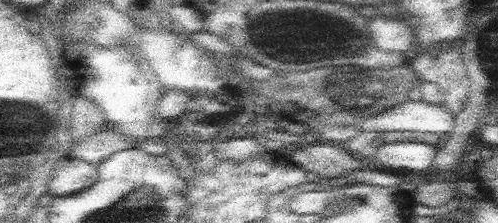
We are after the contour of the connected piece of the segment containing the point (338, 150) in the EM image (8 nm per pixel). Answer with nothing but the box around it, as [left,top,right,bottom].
[289,141,362,180]

